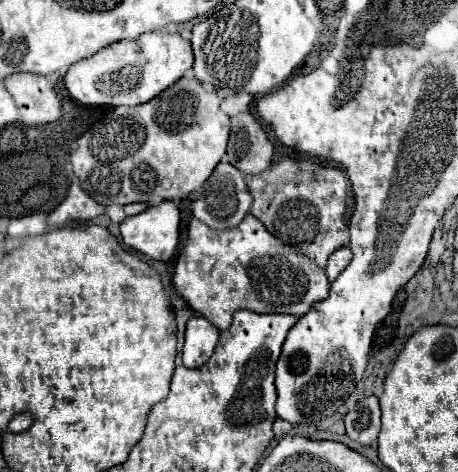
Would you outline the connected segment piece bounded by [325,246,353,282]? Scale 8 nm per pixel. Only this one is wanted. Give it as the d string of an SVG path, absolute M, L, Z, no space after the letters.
M343 246L343 248L339 248L337 252L333 252L331 256L329 256L329 260L327 260L327 266L325 266L325 272L327 272L327 278L329 278L329 282L333 282L345 268L347 268L347 264L351 262L351 248L349 246Z

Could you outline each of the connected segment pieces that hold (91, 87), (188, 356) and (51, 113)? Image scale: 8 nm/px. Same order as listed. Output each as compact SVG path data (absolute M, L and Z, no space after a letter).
M155 30L141 34L137 40L123 40L103 48L91 58L73 64L65 72L65 88L69 94L91 106L137 106L145 104L165 88L175 84L193 66L191 42L183 40L177 32Z
M191 316L187 322L185 344L183 344L183 364L187 368L203 366L219 342L219 330L203 316Z
M13 74L5 78L5 88L11 92L21 120L27 126L41 126L55 122L61 116L61 104L41 74Z

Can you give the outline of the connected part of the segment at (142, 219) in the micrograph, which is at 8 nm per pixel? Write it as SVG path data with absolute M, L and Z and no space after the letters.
M167 200L137 216L125 218L121 224L121 236L125 246L139 250L153 260L167 262L173 258L179 244L179 222L179 208Z

